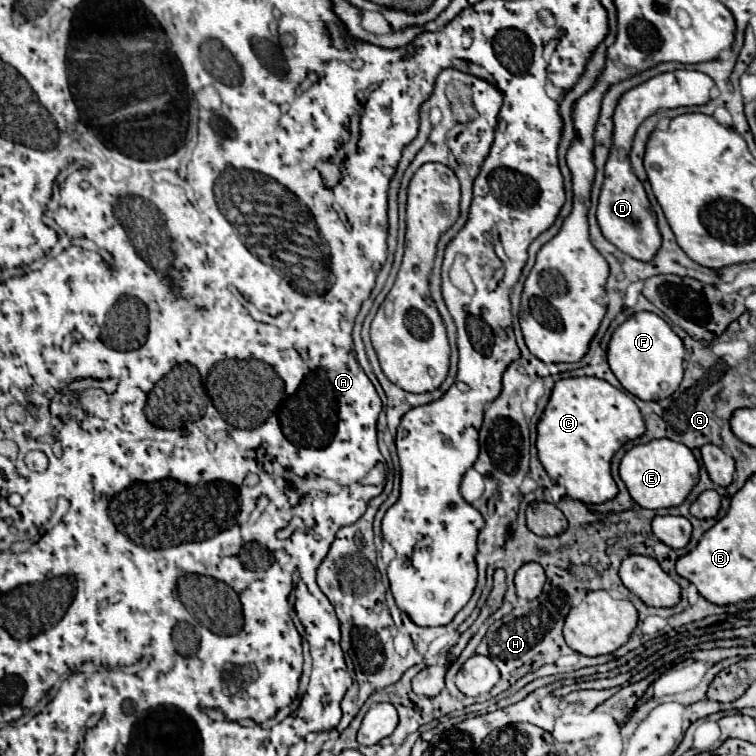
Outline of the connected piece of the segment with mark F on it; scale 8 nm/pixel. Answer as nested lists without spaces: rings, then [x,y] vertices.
[[[636,312],[620,324],[608,344],[608,364],[624,390],[640,400],[664,400],[682,382],[684,344],[666,320],[652,312]]]

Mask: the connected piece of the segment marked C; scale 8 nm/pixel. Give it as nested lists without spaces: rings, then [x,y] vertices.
[[[562,378],[538,422],[538,460],[554,484],[566,488],[568,496],[584,504],[602,504],[618,494],[610,474],[614,452],[628,440],[644,434],[644,420],[632,396],[600,378]]]

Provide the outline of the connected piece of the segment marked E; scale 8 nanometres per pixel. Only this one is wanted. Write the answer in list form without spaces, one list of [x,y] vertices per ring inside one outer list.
[[[652,440],[624,454],[620,460],[620,478],[634,502],[642,508],[672,508],[680,506],[698,482],[698,462],[684,444],[674,440]]]

